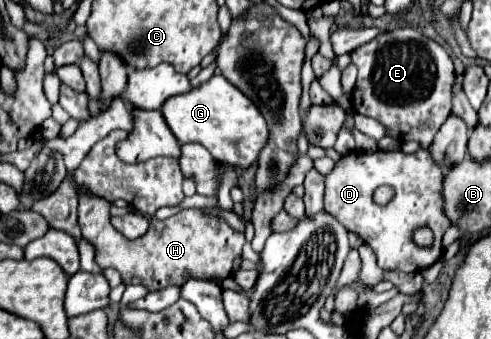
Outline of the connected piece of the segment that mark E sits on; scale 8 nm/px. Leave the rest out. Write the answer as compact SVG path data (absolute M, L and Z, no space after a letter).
M396 28L380 34L352 52L358 66L358 80L352 92L354 112L378 120L388 136L402 142L414 140L430 148L438 128L452 114L454 64L448 52L416 28Z

